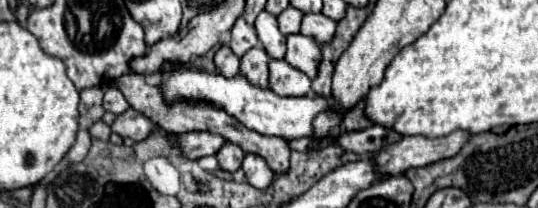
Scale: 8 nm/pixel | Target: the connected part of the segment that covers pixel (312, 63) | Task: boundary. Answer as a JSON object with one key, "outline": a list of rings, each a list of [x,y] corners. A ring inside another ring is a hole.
{"outline":[[[288,35],[288,51],[284,57],[286,63],[306,73],[310,79],[318,77],[318,65],[322,61],[320,45],[312,37]]]}

